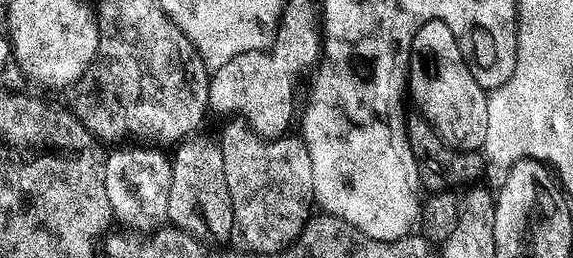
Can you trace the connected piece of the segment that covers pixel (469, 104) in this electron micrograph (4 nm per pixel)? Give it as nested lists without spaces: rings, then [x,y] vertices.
[[[434,20],[433,22],[425,22],[425,26],[421,26],[421,30],[417,30],[417,34],[415,35],[413,41],[413,52],[417,57],[424,56],[427,60],[432,60],[435,63],[435,68],[415,68],[415,66],[408,67],[407,70],[407,82],[406,87],[409,89],[409,96],[411,92],[411,100],[416,104],[418,111],[421,113],[423,119],[428,120],[431,124],[431,128],[435,131],[436,134],[439,135],[439,139],[443,141],[444,144],[447,145],[448,149],[454,150],[456,152],[479,152],[482,149],[483,143],[485,142],[485,126],[489,122],[489,110],[487,109],[487,98],[488,93],[478,82],[478,79],[473,75],[472,68],[472,76],[471,76],[471,68],[469,65],[463,61],[463,52],[459,49],[459,44],[455,41],[455,32],[451,29],[452,25],[450,23],[444,22],[442,20]]]

